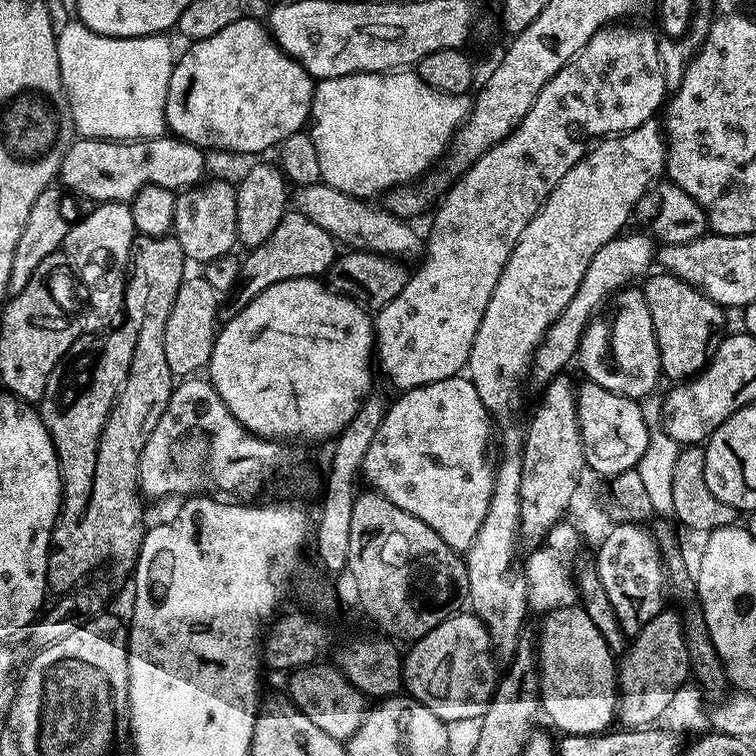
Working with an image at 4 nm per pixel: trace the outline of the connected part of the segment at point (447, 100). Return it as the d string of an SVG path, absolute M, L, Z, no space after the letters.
M412 70L355 72L342 78L319 81L312 90L312 115L306 131L308 137L314 142L314 150L318 150L318 166L320 167L320 177L323 183L337 188L338 191L342 191L346 195L359 198L372 198L370 196L376 196L379 192L387 194L394 188L411 185L416 182L420 175L421 179L447 153L448 146L452 143L452 137L455 136L461 124L468 119L468 114L472 110L472 101L473 97L471 95L451 96L445 92L434 90L434 86L426 86L426 82L422 82L422 78Z

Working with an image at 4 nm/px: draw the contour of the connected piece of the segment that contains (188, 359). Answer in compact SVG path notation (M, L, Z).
M202 274L189 275L178 286L174 306L170 308L170 318L166 318L166 366L170 366L173 377L192 378L203 373L208 367L218 331L218 294Z

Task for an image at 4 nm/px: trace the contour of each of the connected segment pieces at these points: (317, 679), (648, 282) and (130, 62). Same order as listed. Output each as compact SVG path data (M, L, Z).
M324 663L309 664L308 667L297 668L291 673L287 677L287 695L292 703L302 710L302 714L306 714L306 718L310 718L310 722L315 722L325 734L330 734L330 738L347 742L363 724L366 697L348 681L348 677L339 667L331 668Z
M663 270L649 275L643 281L646 306L654 322L654 338L658 342L660 371L672 382L683 382L697 376L712 361L720 341L726 335L724 329L725 309L715 304L700 289L688 284L682 278L672 276Z
M79 18L59 25L56 34L58 66L72 111L72 127L81 137L89 140L149 140L165 135L168 126L166 94L174 63L174 52L172 56L172 44L168 38L164 34L134 38L103 36L90 30Z

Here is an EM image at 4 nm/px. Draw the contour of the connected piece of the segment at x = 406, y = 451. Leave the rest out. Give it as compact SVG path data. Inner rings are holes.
M460 374L401 391L397 396L400 397L393 404L387 405L382 426L378 426L378 434L374 434L370 450L366 450L363 479L368 479L369 489L381 492L398 510L406 510L406 514L426 522L446 546L467 553L482 527L482 518L486 518L486 510L490 510L490 494L496 481L494 460L488 457L488 443L494 440L494 421L488 408L482 406L471 379Z

